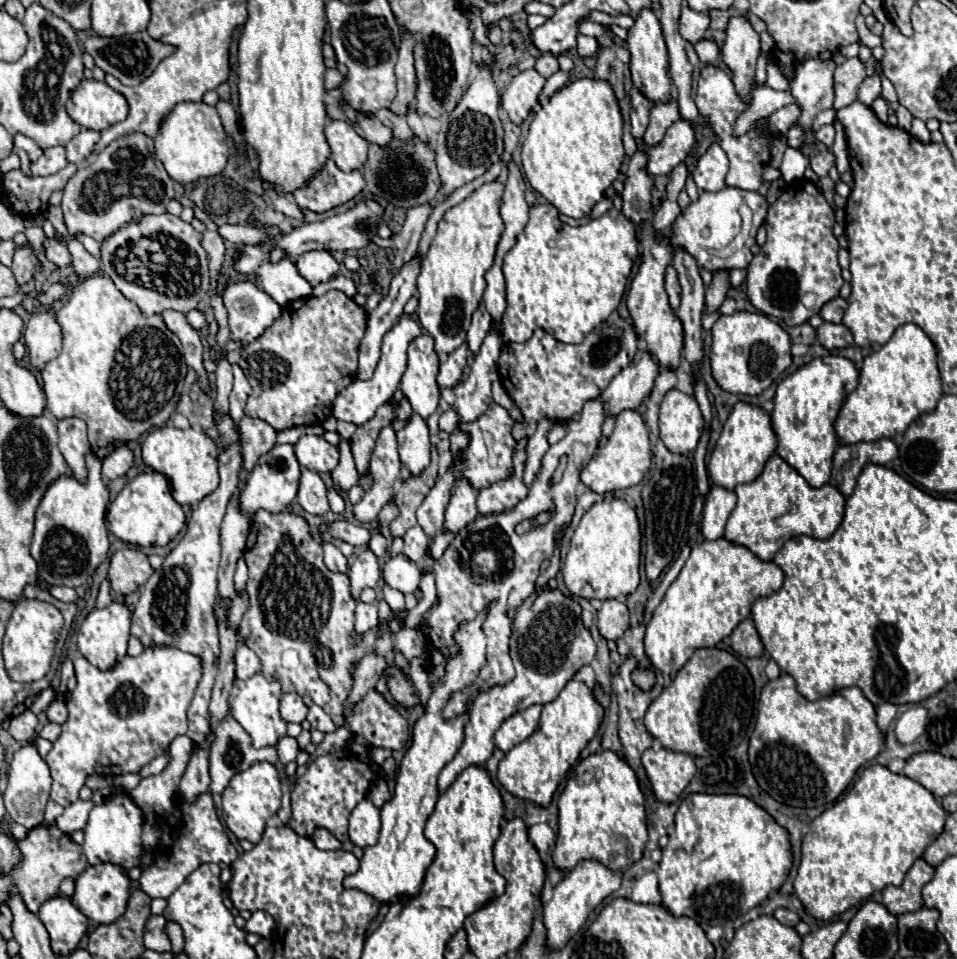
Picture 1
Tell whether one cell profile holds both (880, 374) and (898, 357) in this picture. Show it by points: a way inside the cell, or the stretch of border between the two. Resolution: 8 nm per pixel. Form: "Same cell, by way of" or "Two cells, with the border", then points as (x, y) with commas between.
Same cell, by way of (891, 370)

